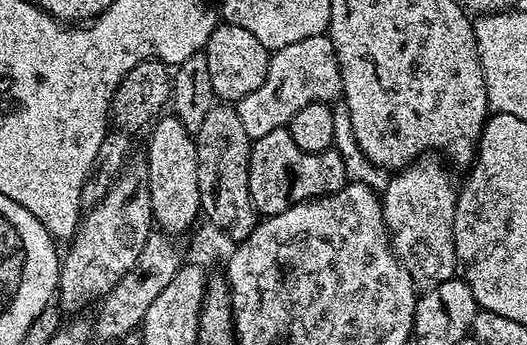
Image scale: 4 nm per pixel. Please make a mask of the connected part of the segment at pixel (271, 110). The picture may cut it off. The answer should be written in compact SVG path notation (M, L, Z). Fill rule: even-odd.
M325 34L302 38L302 42L275 49L268 57L266 82L262 82L254 94L246 94L235 101L234 107L246 134L251 140L257 140L262 138L262 134L270 134L270 130L287 126L294 114L302 110L302 106L310 106L314 102L332 104L339 101L343 90L338 54L332 45L331 36Z

